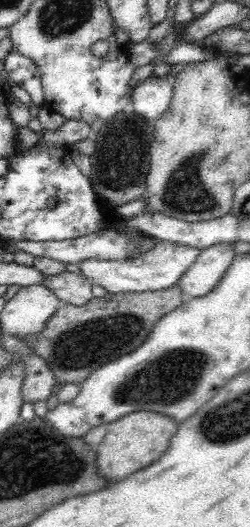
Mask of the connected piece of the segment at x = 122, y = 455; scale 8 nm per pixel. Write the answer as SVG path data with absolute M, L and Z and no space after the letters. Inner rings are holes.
M132 411L110 422L101 444L96 447L99 474L107 481L115 483L152 465L168 449L178 426L175 419L155 411Z

